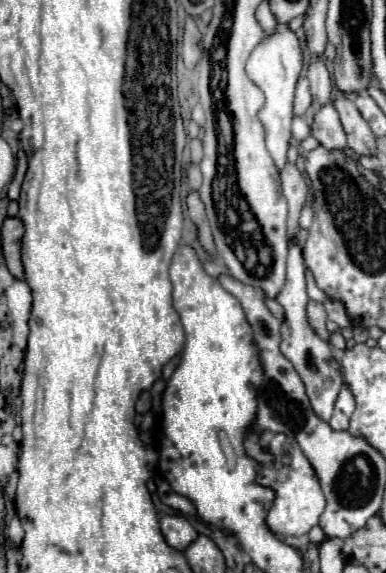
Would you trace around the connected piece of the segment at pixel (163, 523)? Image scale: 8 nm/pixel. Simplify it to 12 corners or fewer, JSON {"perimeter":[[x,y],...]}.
{"perimeter":[[162,516],[166,542],[184,550],[198,532],[182,516]]}

